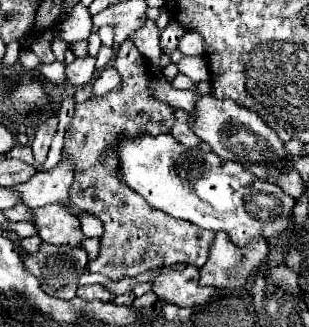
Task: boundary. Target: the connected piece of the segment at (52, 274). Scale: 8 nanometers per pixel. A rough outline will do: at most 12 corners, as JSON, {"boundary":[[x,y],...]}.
{"boundary":[[41,244],[25,268],[71,300],[85,270],[79,248]]}

